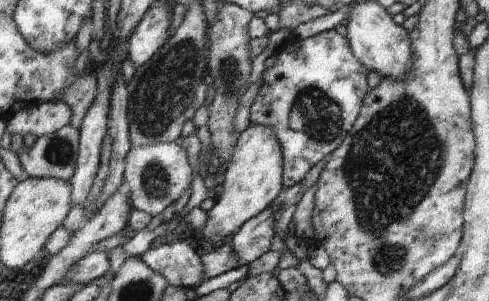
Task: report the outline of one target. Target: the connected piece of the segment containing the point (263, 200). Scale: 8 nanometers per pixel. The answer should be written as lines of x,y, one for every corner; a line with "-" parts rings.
248,125
238,135
230,163
222,167
224,183
220,185
216,205
208,211
208,221
206,227
200,229
200,235
210,243
220,243
226,235
234,235
246,221
260,215
284,191
282,165
282,147
272,127

